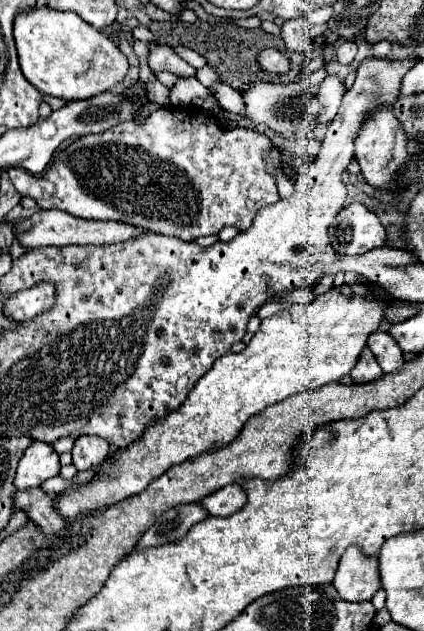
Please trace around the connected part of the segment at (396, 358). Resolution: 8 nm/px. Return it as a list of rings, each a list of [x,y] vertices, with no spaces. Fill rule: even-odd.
[[[375,331],[369,341],[367,341],[369,349],[373,351],[375,359],[379,361],[383,373],[391,373],[391,371],[399,371],[405,363],[403,359],[403,351],[399,351],[399,345],[387,335],[387,333],[381,333],[381,331]]]

